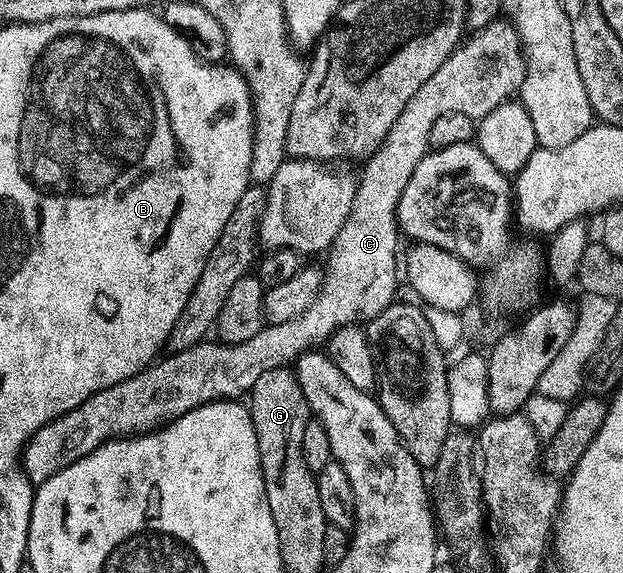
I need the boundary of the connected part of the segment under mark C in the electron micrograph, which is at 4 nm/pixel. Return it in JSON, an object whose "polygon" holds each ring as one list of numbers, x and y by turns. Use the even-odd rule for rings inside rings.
{"polygon":[[496,20,487,24,487,28,466,37,453,54,447,56,443,64,439,64,439,72,435,72,435,76,431,76,431,80,427,80,427,84,423,84,423,88,419,88,419,92,415,92,415,96,407,100,407,108,399,112,399,120,391,124,391,132,387,132,381,147,364,163,365,171,360,171,351,212,347,212,347,220,343,220,339,236,335,236,332,246,327,251,329,267,324,267,321,290,317,293,311,308,307,308,303,316,287,320,287,324,266,324,259,332,255,332,255,336,251,336,251,340,242,342,206,340,186,350,166,353,160,360,154,361,152,366,140,370,135,376,119,384,111,384,111,388,103,388,103,392,95,392,95,396,83,400,79,408,71,408,63,416,45,422,43,428,39,428,35,436,31,436,23,451,23,469,29,481,34,484,46,482,51,476,55,476,55,472,63,472,63,468,75,464,75,460,83,460,83,456,95,452,95,448,113,441,114,438,147,434,208,402,240,399,248,395,253,389,255,380,259,380,263,372,271,372,280,366,286,367,298,354,306,354,308,350,324,347,339,328,368,323,370,318,379,316,379,312,392,306,399,294,397,205,403,196,407,180,411,180,411,172,415,172,415,164,419,164,419,160,423,160,423,156,431,149,429,145,431,124,435,124,439,116,447,116,447,112,463,112,463,116,480,120,487,116,487,112,491,112,491,108,499,108,499,104,510,101,520,91,524,79,525,52,521,48,521,37,512,22]]}

